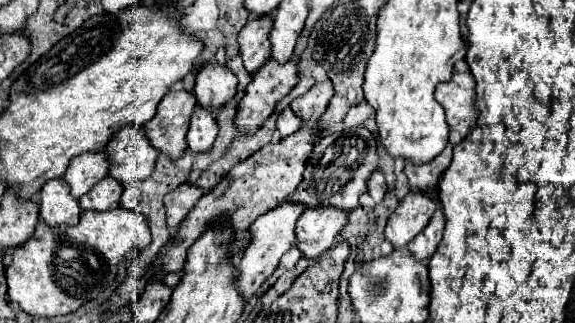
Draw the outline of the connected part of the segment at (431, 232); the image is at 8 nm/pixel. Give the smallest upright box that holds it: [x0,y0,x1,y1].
[407,204,445,260]

